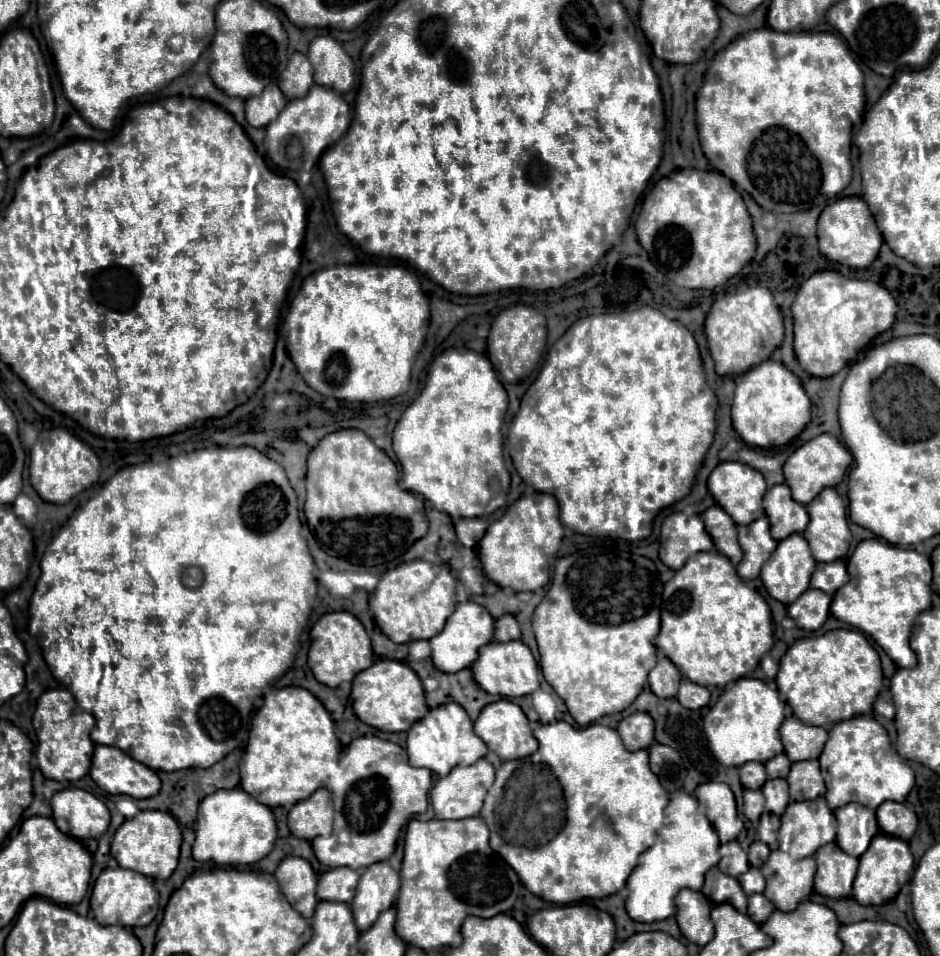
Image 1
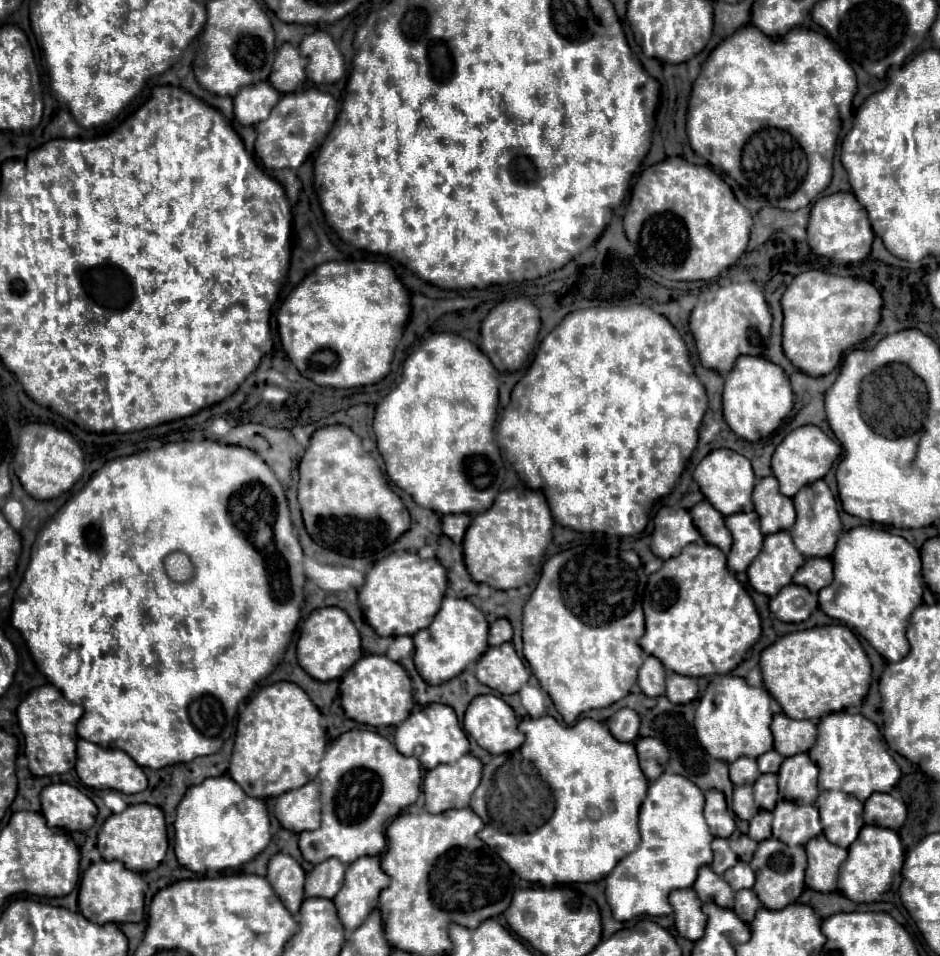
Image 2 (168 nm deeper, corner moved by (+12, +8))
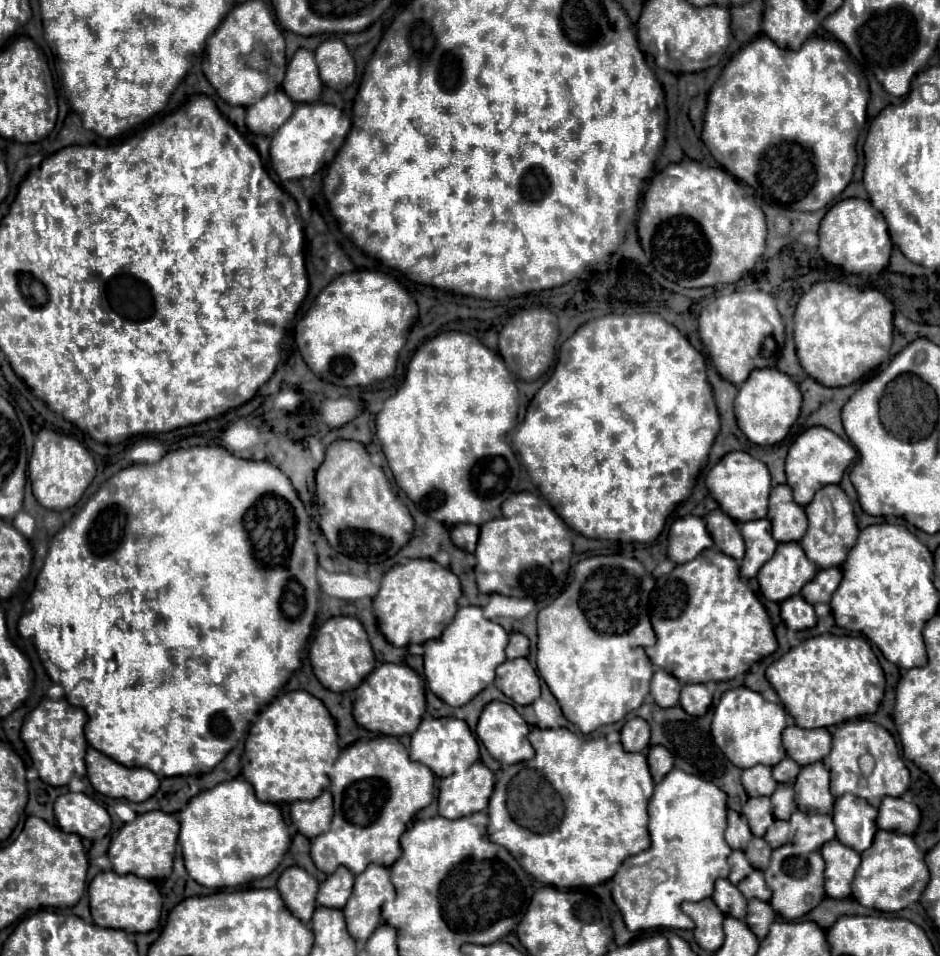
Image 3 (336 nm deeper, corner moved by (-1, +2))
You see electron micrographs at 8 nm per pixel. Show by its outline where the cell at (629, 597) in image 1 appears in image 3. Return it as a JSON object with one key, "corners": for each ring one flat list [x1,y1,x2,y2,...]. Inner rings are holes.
{"corners":[[621,554,589,556,577,562,573,580,538,613,537,672,559,700,565,718,583,734,589,734,603,724,619,722,625,714,639,708,649,694,649,682,655,668,645,654,645,646,655,644,655,632,647,614,647,598,653,586,655,580,637,558]]}

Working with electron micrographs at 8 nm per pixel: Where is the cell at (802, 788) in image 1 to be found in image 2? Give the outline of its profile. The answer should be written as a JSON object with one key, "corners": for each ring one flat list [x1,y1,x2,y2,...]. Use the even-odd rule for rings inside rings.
{"corners":[[796,754,786,758,778,772,780,798,800,804,814,804,818,798,816,778,818,766,808,758,808,754]]}

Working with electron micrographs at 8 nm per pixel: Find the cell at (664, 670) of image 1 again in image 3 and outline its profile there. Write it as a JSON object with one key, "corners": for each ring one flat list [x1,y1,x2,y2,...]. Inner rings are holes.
{"corners":[[657,670,653,674,651,696,661,708,675,706,679,702,679,692,681,692,681,684,673,674,669,674,667,670]]}

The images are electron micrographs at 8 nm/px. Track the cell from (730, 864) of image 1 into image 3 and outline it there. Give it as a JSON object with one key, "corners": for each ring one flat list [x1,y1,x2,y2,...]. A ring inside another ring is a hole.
{"corners":[[733,850,729,854,729,866,731,866,729,880,733,884,739,884,745,876,749,876,753,872,753,866,747,862,747,858,745,858,745,854,741,850]]}

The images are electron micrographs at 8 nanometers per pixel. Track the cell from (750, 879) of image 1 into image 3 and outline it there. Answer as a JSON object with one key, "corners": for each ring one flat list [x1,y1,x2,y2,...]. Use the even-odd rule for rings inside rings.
{"corners":[[753,870,747,878,743,878,743,882,737,884,737,888,741,890,741,894,749,900,749,898,759,898,759,900,769,900,771,898,771,890,765,884,763,872,761,870]]}

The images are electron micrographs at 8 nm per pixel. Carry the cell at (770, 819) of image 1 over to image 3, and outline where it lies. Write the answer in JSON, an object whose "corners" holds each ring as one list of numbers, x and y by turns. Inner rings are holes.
{"corners":[[775,820,775,822,769,826,769,830,767,830,767,834,765,834,763,838,765,838,765,842,767,842,771,848,783,846,783,844,787,842,787,838,789,838,789,822,785,822,785,820]]}

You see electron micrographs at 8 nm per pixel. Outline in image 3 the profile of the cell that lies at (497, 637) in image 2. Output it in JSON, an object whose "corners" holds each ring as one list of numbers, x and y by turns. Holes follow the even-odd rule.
{"corners":[[513,632,509,636,509,646,507,646,507,658,513,660,513,658,519,658,519,656,527,656,529,654,529,640,527,636,523,636,521,632]]}

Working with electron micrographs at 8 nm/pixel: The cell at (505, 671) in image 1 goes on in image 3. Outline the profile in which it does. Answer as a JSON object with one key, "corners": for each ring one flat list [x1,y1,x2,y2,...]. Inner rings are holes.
{"corners":[[527,658,505,660,497,668,495,686,515,704,533,704,539,698,539,678]]}

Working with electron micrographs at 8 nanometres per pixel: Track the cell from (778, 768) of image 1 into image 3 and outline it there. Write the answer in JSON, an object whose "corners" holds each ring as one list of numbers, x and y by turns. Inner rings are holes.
{"corners":[[785,758,783,762,779,762,779,766,773,766,773,778,781,784,793,784,799,770,801,766,797,762,793,762,791,758]]}

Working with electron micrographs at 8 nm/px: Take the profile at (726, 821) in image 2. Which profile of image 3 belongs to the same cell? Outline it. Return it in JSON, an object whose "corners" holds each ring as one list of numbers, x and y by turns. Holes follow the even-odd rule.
{"corners":[[735,810,727,812,727,820,729,820,729,826,725,830,727,844,733,850,745,850,747,844,749,844,749,840,753,838,751,828,747,826,747,820,739,812,735,812]]}

